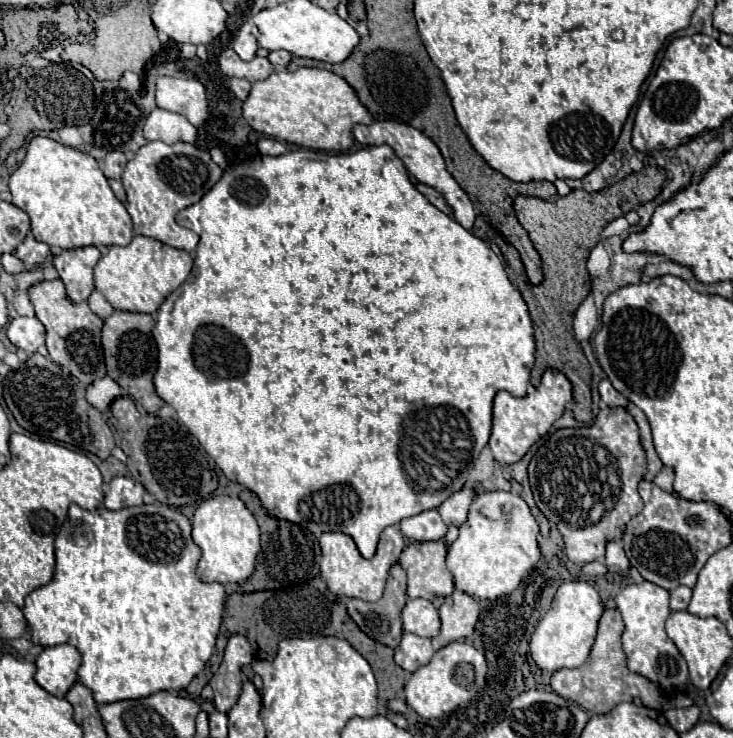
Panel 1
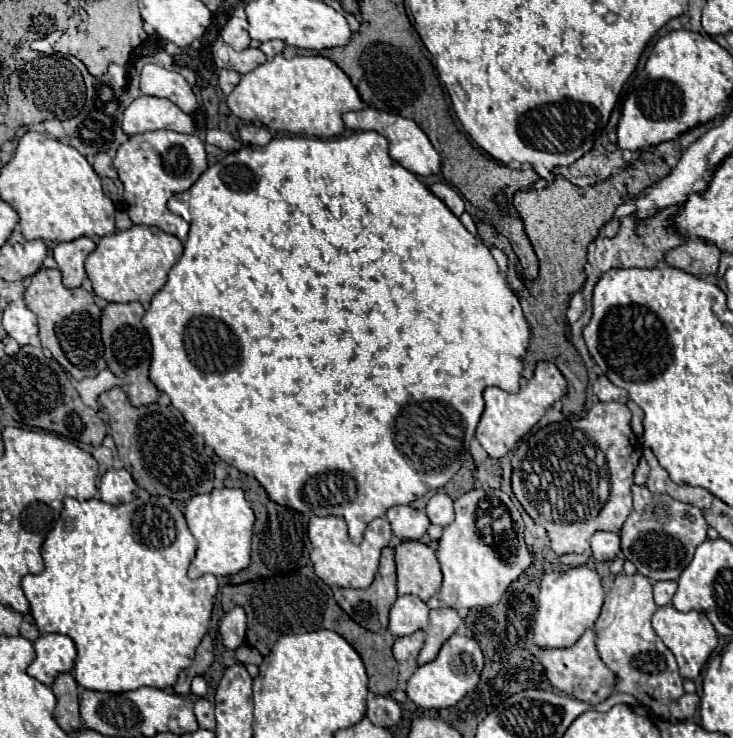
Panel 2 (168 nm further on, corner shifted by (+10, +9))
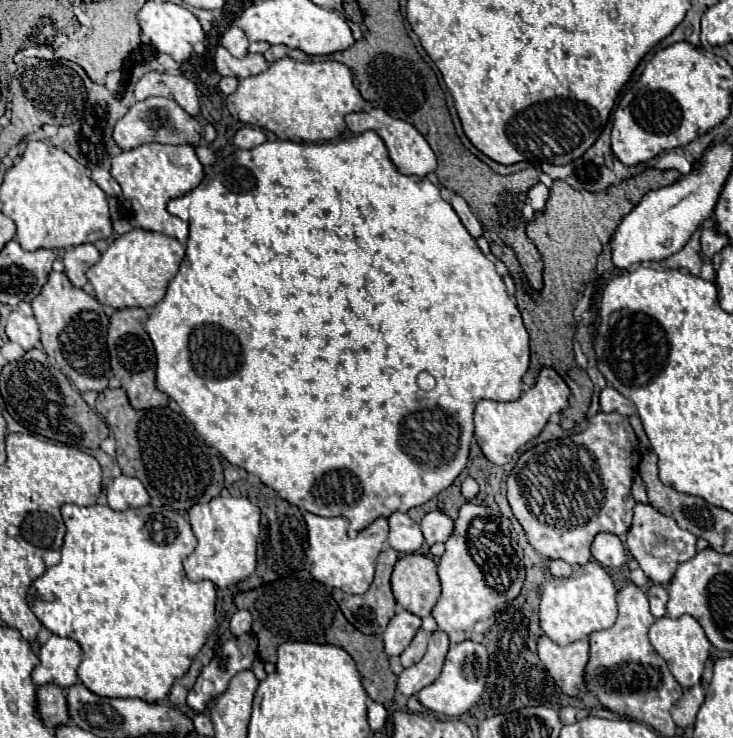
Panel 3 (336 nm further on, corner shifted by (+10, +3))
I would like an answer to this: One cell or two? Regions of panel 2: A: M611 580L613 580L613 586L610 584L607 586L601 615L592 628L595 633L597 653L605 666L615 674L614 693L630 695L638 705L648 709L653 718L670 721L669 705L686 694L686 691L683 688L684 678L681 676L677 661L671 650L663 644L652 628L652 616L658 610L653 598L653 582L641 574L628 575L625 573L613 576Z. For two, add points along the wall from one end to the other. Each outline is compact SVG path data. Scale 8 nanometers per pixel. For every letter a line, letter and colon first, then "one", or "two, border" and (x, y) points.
A: one

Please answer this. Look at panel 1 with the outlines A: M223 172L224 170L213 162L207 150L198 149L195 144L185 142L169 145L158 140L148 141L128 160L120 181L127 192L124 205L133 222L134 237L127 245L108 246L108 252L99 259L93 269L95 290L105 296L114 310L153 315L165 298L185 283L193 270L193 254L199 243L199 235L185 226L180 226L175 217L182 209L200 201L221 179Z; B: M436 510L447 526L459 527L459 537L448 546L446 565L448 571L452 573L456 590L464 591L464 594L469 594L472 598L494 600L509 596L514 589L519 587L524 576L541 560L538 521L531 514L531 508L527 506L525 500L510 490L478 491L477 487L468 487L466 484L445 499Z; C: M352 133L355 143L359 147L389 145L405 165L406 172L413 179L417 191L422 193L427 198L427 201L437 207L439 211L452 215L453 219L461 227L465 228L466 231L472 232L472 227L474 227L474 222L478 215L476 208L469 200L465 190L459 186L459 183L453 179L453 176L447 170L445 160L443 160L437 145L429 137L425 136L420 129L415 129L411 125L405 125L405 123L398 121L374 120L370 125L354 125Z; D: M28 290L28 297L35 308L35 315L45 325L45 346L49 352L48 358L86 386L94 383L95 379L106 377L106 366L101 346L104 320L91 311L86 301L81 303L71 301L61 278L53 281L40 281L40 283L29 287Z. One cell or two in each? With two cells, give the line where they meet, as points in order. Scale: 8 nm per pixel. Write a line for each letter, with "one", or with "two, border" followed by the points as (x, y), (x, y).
A: two, border (134, 234), (156, 238), (174, 248), (187, 250), (192, 255)
B: two, border (479, 491), (470, 503), (467, 517), (458, 526)
C: two, border (414, 181), (422, 182), (434, 188), (446, 202), (451, 214)
D: one

